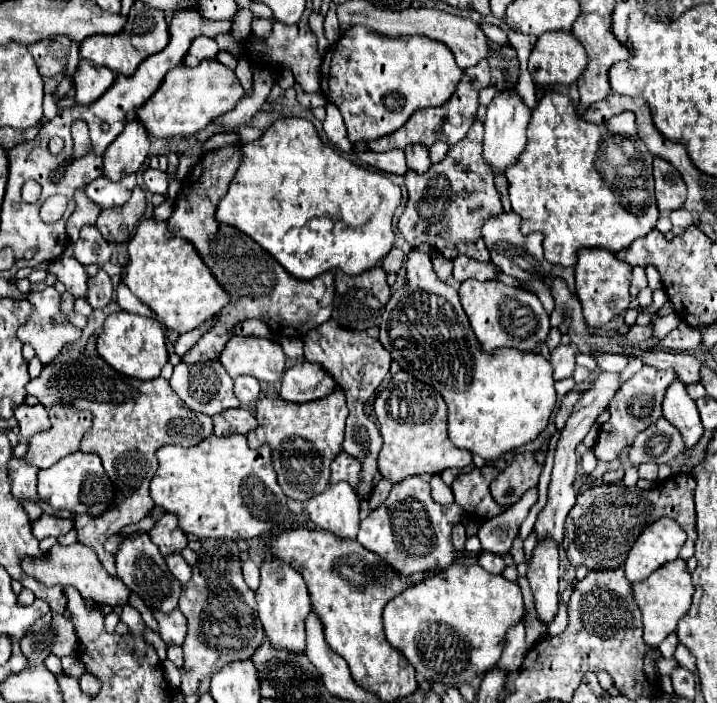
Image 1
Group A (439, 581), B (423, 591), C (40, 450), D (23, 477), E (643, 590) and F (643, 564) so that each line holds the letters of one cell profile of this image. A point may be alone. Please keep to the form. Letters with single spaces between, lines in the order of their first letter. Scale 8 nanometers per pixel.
A B
C
D
E
F

